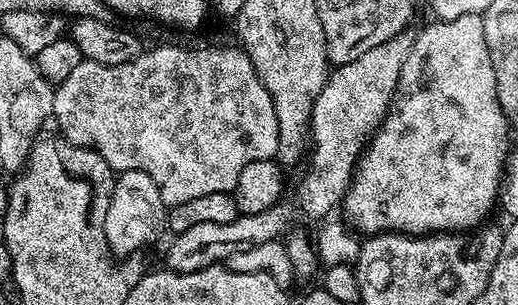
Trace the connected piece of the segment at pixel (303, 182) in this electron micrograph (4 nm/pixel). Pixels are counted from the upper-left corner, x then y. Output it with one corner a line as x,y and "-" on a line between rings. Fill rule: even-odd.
413,31
400,33
395,35
395,39
387,39
387,43
371,47
371,51
363,51
359,59
336,66
330,72
311,111
311,148
307,153
309,166
297,181
297,205
303,216
313,221
320,217
328,218
328,213
344,202
345,192
353,181
353,170
365,152
369,138
385,118
403,71
403,63
407,63
407,55
411,55
416,38
417,33

